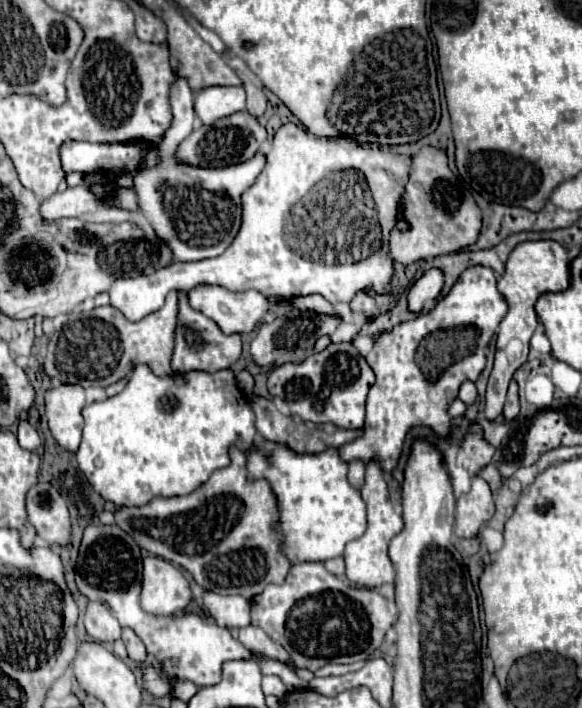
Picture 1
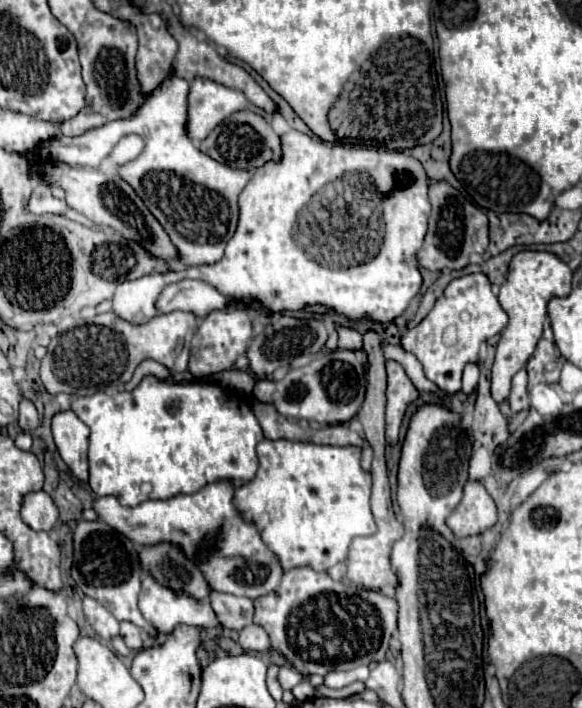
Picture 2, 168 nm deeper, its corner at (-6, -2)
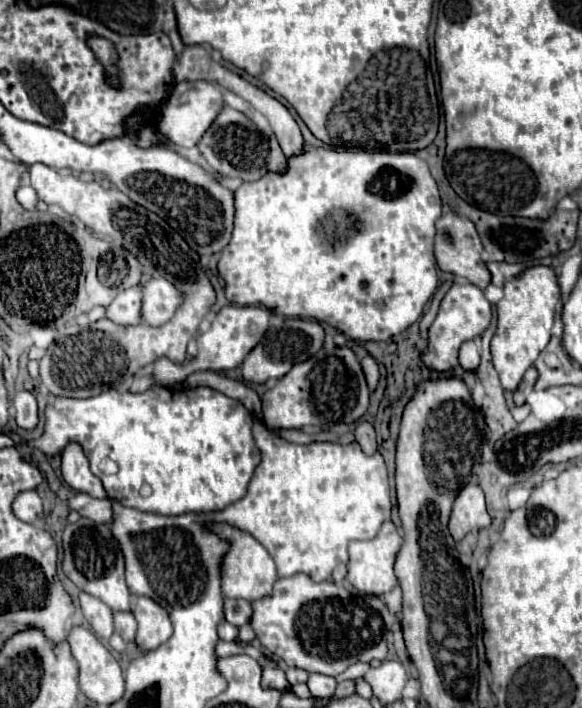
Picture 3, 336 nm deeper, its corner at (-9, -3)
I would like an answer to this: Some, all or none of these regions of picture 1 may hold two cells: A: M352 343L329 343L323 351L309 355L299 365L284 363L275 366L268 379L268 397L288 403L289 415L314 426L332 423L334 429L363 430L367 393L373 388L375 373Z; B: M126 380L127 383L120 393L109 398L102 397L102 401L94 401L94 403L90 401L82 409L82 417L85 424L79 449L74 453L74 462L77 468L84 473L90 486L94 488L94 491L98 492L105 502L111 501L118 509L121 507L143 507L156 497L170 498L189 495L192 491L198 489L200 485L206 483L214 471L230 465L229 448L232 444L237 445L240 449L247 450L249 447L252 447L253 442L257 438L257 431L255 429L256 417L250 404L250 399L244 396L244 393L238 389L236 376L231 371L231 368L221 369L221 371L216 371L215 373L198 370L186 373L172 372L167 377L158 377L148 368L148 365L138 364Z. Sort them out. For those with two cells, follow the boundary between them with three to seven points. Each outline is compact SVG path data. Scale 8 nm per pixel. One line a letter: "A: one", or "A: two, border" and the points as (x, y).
A: one
B: one

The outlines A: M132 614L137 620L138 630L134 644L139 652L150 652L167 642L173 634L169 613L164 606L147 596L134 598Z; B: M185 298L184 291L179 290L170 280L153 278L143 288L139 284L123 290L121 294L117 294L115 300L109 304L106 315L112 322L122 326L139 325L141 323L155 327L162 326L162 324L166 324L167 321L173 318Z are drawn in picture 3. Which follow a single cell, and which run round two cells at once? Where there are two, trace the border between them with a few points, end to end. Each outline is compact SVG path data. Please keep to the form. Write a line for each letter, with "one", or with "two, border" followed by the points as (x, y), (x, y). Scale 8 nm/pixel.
A: one
B: two, border (143, 288), (140, 311), (144, 322)

